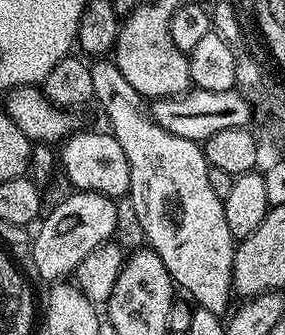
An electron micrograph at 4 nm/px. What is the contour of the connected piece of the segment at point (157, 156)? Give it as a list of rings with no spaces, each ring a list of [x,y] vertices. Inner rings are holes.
[[[95,58],[90,61],[89,67],[93,78],[93,86],[89,89],[90,95],[95,95],[96,102],[103,107],[103,112],[111,123],[109,132],[121,144],[121,149],[128,159],[131,171],[129,199],[131,198],[131,208],[135,211],[135,220],[147,239],[144,241],[161,258],[161,262],[165,262],[165,270],[169,270],[176,285],[182,291],[184,288],[188,292],[186,295],[198,307],[209,310],[214,316],[222,317],[232,307],[233,258],[237,241],[229,230],[229,222],[225,222],[223,200],[217,198],[217,194],[213,194],[213,189],[209,186],[209,165],[203,157],[202,147],[189,138],[169,134],[169,130],[157,126],[157,122],[152,120],[144,109],[142,112],[139,107],[142,104],[144,107],[144,97],[139,96],[137,90],[133,90],[133,86],[129,86],[125,74],[121,74],[114,59]]]

